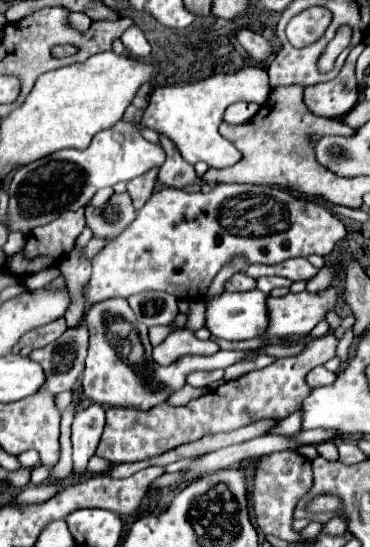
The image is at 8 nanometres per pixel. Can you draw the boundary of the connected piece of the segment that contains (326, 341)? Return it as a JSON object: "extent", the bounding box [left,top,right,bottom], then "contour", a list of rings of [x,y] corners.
{"extent":[95,331,339,463],"contour":[[[329,331],[327,335],[319,339],[307,341],[305,349],[299,355],[275,359],[269,367],[251,371],[233,381],[225,381],[217,389],[181,407],[171,407],[167,403],[157,405],[149,411],[109,407],[105,431],[101,435],[101,443],[95,455],[111,463],[143,461],[143,459],[161,455],[163,451],[173,449],[177,445],[201,439],[203,435],[209,435],[209,433],[235,431],[239,427],[255,423],[257,419],[283,419],[291,415],[293,411],[297,411],[301,399],[307,397],[309,385],[305,383],[305,375],[313,367],[323,365],[327,359],[333,359],[337,355],[337,345],[339,345],[339,339],[335,337],[333,331]]]}

